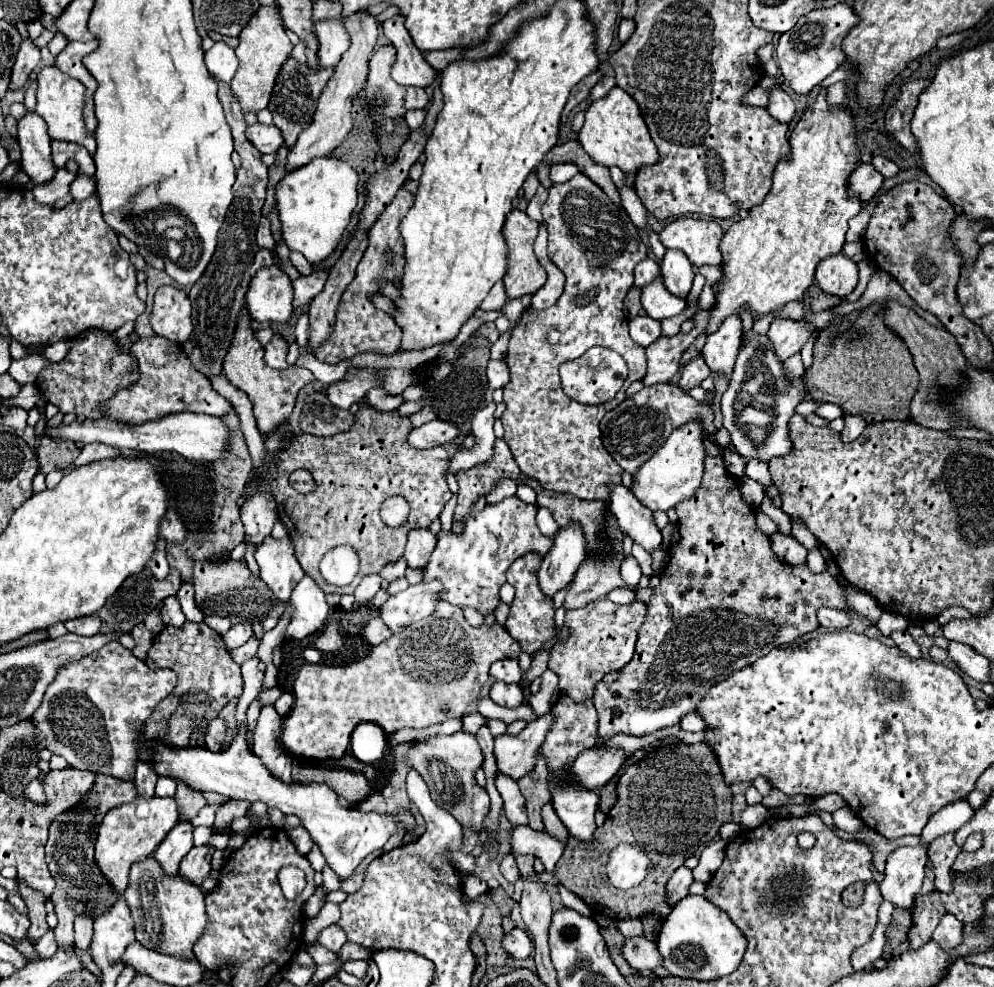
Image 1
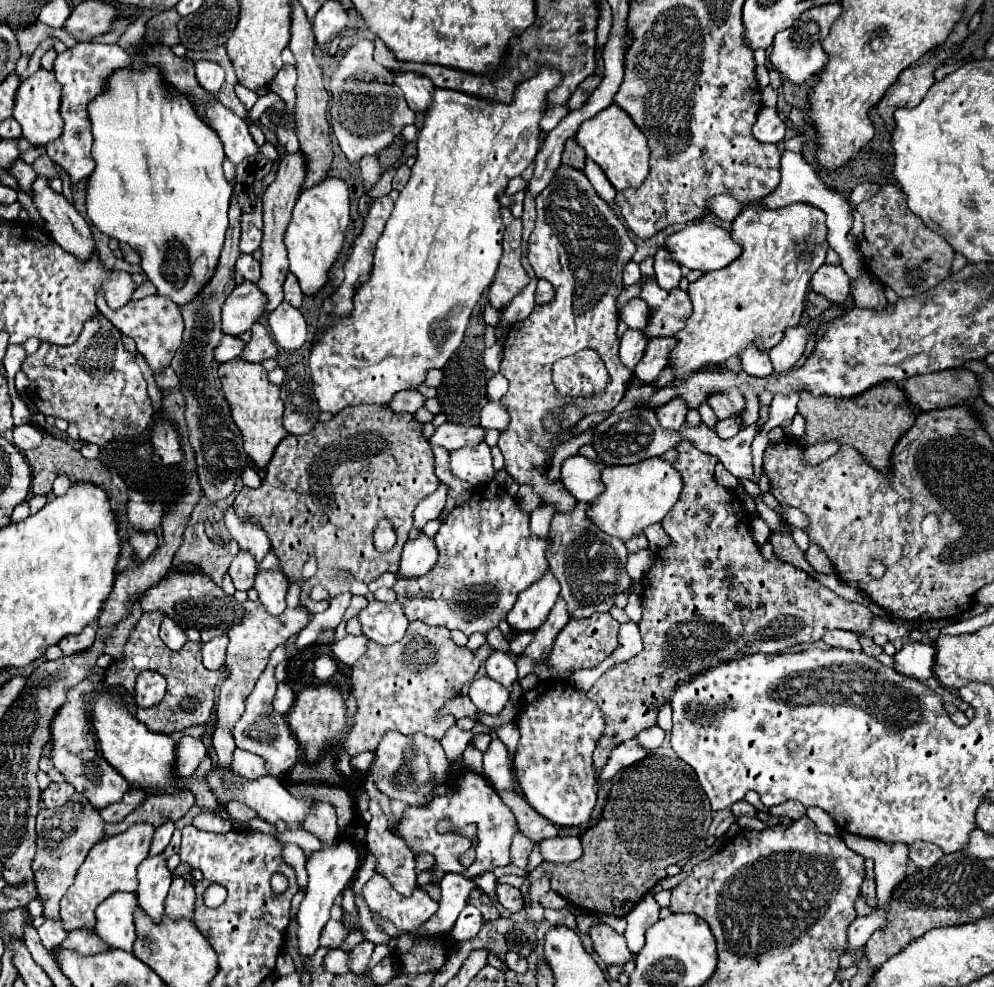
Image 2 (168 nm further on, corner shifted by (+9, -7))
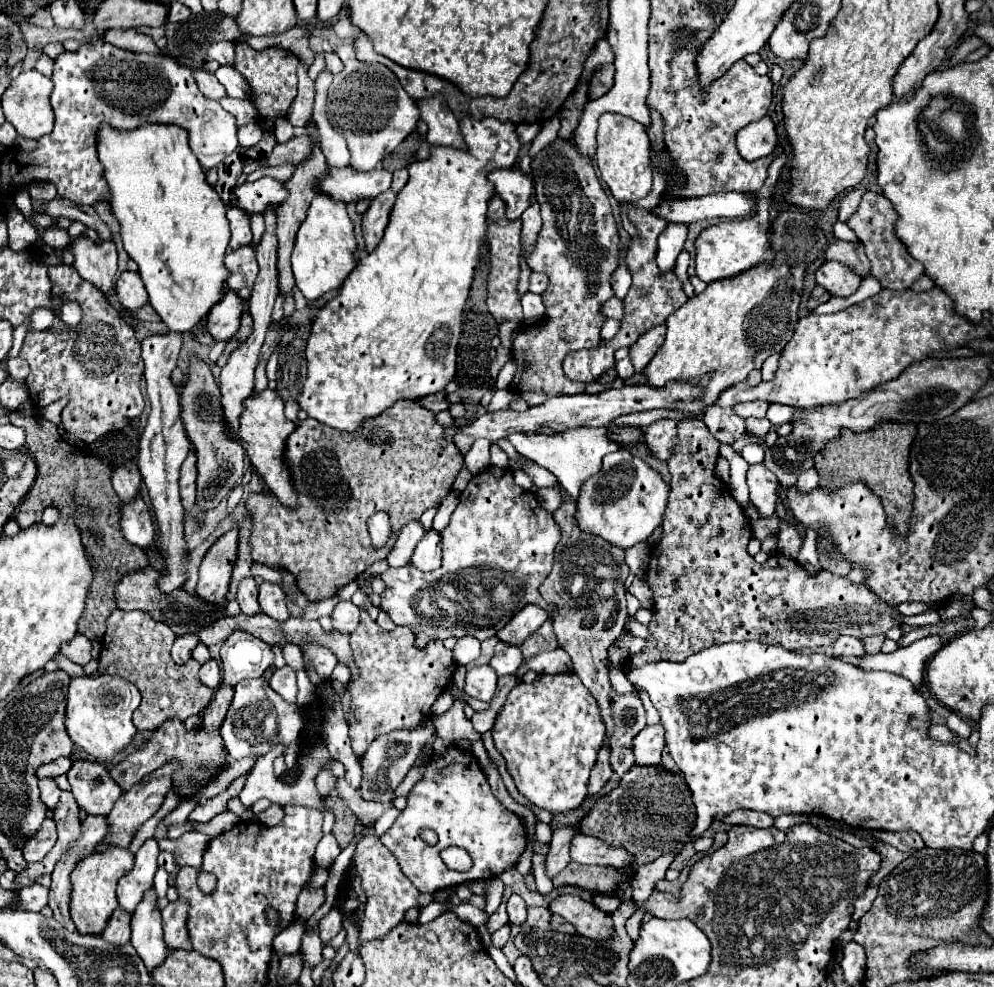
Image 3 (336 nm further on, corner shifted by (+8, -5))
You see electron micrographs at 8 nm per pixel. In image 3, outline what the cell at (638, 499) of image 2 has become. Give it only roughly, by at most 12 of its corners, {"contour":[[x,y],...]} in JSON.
{"contour":[[628,449],[584,483],[576,519],[628,549],[662,523],[670,485]]}

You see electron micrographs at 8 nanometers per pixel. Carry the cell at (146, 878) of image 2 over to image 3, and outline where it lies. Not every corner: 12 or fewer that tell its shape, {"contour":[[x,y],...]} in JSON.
{"contour":[[158,895],[132,917],[132,945],[152,971],[166,959]]}

